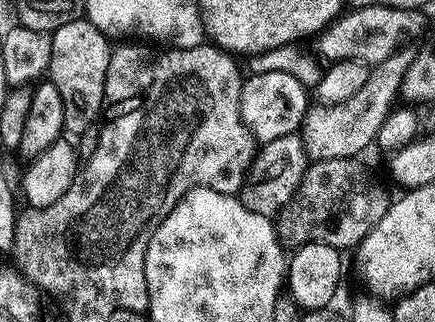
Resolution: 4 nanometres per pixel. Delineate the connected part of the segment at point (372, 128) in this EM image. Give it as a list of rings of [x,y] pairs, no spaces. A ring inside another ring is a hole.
[[[403,46],[384,62],[371,67],[368,82],[364,82],[364,86],[360,86],[360,90],[356,90],[352,98],[339,104],[311,103],[307,107],[300,129],[302,145],[307,157],[311,161],[357,157],[362,154],[358,152],[364,151],[369,144],[373,145],[378,139],[378,131],[384,124],[384,118],[388,118],[388,114],[399,99],[404,74],[408,74],[408,66],[412,66],[415,55],[413,47],[410,49],[409,46]]]

